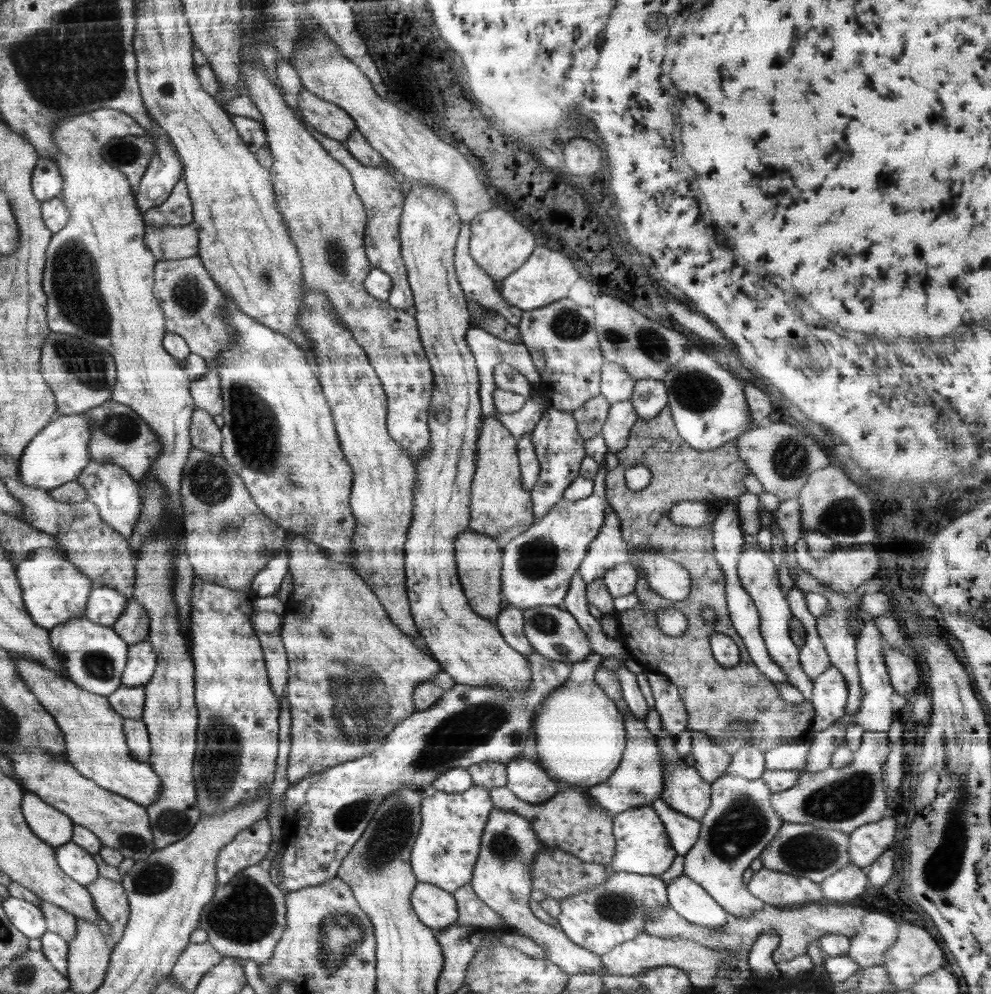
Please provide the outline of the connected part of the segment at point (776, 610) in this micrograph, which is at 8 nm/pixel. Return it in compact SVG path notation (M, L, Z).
M745 543L740 553L737 573L740 577L740 585L750 593L750 597L752 597L759 611L761 635L771 658L788 676L790 687L798 693L799 699L812 702L813 680L802 670L799 661L799 650L790 636L789 626L792 614L787 597L780 591L778 572L776 572L772 559L759 546Z

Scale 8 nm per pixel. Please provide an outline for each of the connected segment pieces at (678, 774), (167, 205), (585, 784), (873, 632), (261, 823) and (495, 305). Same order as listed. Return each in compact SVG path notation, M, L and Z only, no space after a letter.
M650 709L644 721L648 731L654 738L657 738L658 749L665 758L665 784L661 800L670 809L678 811L679 814L702 820L711 806L711 784L704 781L693 767L686 767L682 762L682 757L677 756L674 736L664 732L662 722L660 722L660 714L656 712L656 709Z
M180 176L170 196L156 208L149 208L144 214L145 226L186 226L194 222L194 212L190 200L186 180Z
M590 654L586 659L571 664L570 676L560 688L548 694L533 716L532 732L536 735L536 752L538 765L545 769L546 774L555 782L566 782L565 787L587 789L606 780L618 769L621 764L627 742L624 724L626 718L617 709L615 702L594 681L594 672L604 660L600 654Z
M869 619L856 638L857 666L863 696L860 709L856 712L855 716L852 716L852 720L854 720L854 723L862 725L865 731L887 732L896 715L896 712L892 710L892 702L890 701L890 696L894 694L895 690L891 685L886 660L884 660L882 634L878 632L876 624Z
M267 819L256 820L252 826L240 830L218 854L216 871L219 885L227 884L238 872L260 863L271 844L272 833Z
M470 223L461 225L455 246L455 274L467 303L475 303L502 314L510 325L521 322L522 310L510 306L501 298L496 281L488 277L485 271L469 254Z

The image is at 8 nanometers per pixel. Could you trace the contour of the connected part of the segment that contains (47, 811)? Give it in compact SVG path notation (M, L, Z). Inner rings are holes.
M24 792L21 803L25 821L29 823L34 834L57 848L64 846L73 835L72 820L66 814L43 802L37 794Z

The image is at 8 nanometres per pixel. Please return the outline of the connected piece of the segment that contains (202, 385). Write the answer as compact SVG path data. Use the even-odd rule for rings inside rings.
M209 370L202 378L191 381L190 395L197 408L216 416L223 411L221 382L216 370Z

